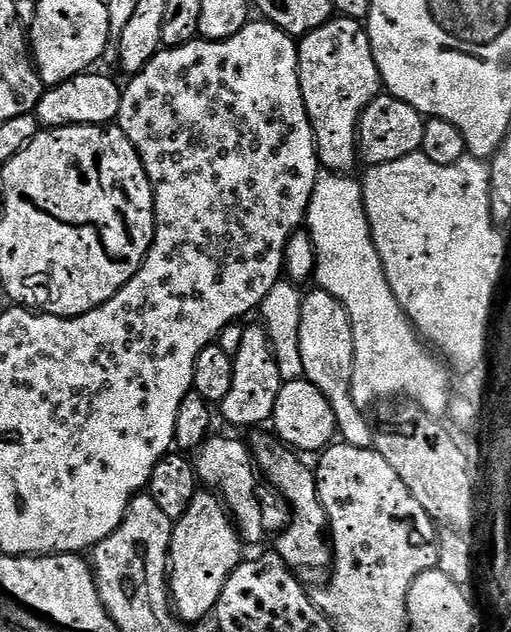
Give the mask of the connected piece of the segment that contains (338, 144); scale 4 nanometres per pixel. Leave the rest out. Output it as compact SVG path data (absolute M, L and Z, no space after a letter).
M333 16L326 24L314 28L299 39L300 51L300 87L302 100L306 104L308 119L316 141L316 155L320 158L321 167L325 171L337 174L348 174L358 166L356 153L356 126L364 109L381 93L382 83L378 64L372 55L372 45L368 39L368 31L361 23Z

